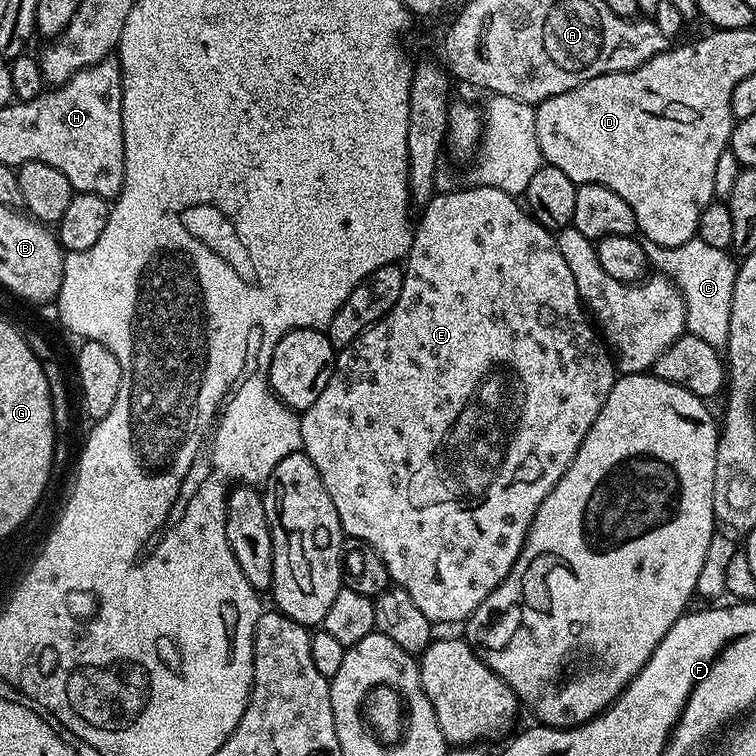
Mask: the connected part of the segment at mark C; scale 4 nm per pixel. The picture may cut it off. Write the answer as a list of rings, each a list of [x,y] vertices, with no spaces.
[[[640,236],[639,242],[649,265],[671,280],[683,294],[686,330],[716,349],[723,349],[729,337],[730,305],[738,267],[735,257],[727,249],[707,245],[698,236],[676,247],[661,247],[645,236]]]

